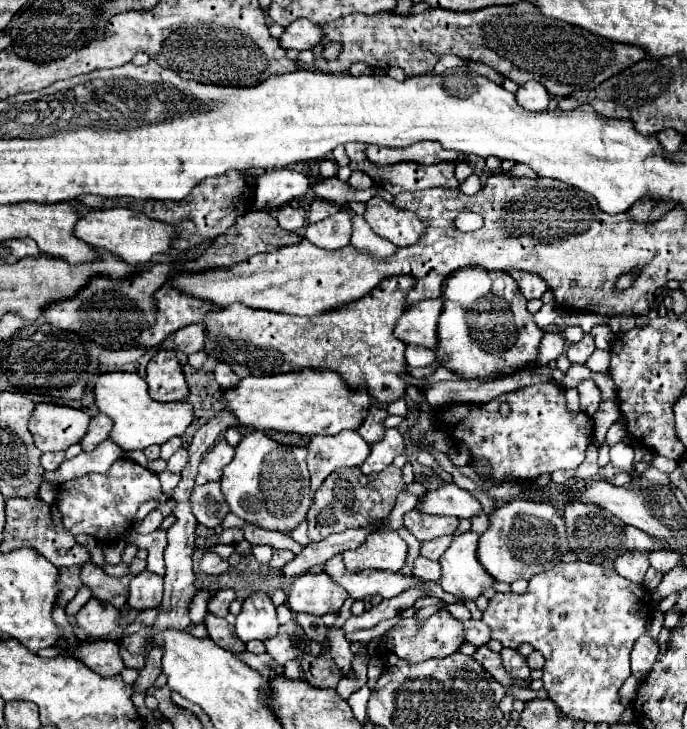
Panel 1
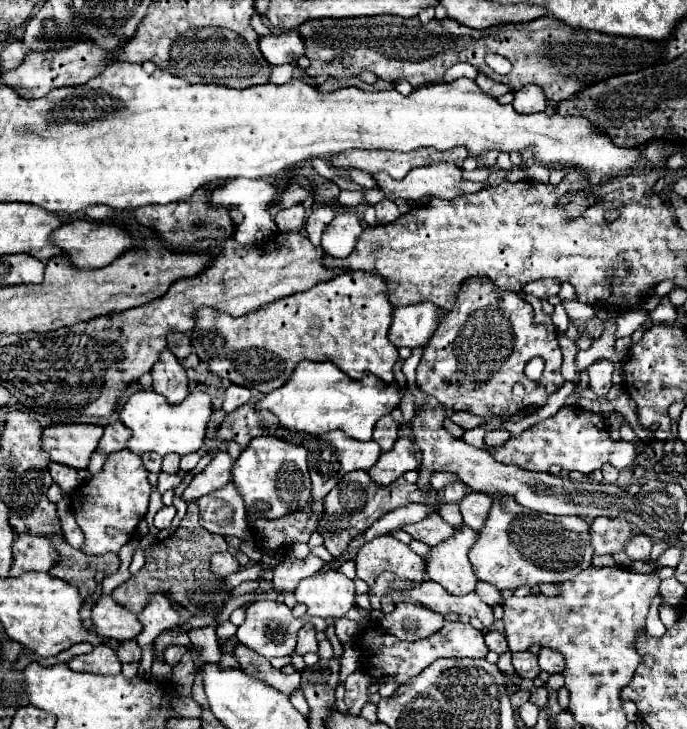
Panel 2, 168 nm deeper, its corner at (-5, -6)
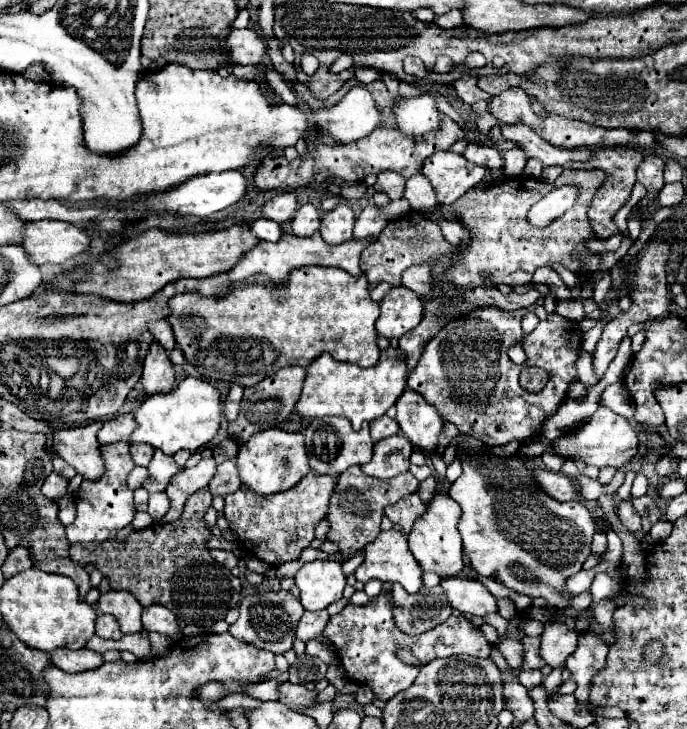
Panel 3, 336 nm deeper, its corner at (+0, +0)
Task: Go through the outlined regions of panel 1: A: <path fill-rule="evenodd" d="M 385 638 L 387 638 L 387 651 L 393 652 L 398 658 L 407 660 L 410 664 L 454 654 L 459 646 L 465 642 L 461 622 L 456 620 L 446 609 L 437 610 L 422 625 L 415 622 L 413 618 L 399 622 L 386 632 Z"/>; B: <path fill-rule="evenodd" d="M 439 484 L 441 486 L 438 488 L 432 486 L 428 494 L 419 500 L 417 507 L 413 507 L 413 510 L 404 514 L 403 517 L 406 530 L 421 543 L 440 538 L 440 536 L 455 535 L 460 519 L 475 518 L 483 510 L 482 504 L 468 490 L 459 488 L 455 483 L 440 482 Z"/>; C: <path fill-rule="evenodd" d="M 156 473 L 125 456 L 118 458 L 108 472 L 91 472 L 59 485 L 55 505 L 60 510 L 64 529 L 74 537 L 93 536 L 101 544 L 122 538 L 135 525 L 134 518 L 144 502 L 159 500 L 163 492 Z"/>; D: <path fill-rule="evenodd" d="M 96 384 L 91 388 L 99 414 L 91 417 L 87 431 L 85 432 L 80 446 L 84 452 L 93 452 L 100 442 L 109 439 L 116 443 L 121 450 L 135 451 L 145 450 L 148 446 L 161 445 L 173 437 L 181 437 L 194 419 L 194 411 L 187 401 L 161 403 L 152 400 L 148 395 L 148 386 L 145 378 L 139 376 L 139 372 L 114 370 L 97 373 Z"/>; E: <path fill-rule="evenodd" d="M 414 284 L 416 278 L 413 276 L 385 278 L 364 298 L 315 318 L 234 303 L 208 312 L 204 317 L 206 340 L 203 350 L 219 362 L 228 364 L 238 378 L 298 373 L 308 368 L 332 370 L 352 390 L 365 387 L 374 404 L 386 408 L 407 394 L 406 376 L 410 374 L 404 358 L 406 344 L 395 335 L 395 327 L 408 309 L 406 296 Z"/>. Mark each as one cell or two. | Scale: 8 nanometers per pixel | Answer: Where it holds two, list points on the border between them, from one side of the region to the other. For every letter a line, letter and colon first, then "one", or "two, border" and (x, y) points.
A: one
B: two, border (417, 506), (426, 513), (449, 514), (459, 519)
C: one
D: two, border (99, 413), (107, 415), (112, 422), (108, 433), (109, 438)
E: one

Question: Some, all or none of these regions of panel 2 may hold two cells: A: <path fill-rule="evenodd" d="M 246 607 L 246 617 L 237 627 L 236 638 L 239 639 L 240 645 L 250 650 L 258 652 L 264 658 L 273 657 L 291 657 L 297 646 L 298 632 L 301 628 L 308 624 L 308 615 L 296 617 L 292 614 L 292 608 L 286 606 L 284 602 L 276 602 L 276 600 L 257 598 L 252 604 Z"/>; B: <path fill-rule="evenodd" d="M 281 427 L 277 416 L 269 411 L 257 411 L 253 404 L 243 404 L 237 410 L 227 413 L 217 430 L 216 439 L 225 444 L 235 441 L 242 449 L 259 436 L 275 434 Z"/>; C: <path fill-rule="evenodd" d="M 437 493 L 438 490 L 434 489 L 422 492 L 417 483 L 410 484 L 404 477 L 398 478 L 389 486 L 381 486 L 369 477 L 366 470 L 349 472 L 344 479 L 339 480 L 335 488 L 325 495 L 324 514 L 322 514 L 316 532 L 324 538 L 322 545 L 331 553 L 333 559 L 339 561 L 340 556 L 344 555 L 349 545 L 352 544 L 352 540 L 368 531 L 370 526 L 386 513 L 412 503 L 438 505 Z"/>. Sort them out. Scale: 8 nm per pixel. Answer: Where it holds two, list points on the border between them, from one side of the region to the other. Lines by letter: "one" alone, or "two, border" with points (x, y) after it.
A: one
B: one
C: one

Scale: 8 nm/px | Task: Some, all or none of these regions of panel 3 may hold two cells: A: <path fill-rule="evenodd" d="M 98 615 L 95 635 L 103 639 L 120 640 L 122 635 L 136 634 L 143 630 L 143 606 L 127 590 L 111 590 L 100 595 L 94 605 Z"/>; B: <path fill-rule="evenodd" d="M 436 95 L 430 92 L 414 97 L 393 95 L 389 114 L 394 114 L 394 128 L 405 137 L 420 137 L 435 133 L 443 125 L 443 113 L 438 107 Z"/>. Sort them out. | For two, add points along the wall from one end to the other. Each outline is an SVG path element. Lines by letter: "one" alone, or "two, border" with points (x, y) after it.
A: two, border (98, 614), (100, 612), (110, 614), (123, 634)
B: one

